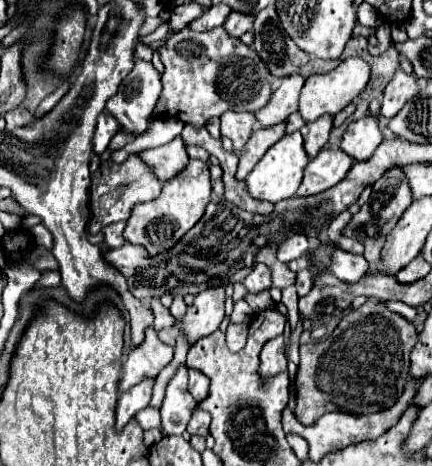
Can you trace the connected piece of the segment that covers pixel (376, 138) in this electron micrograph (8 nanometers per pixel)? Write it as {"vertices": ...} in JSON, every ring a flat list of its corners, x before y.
{"vertices":[[363,117,347,125,339,149,355,161,367,161,381,141,379,121,375,117]]}

